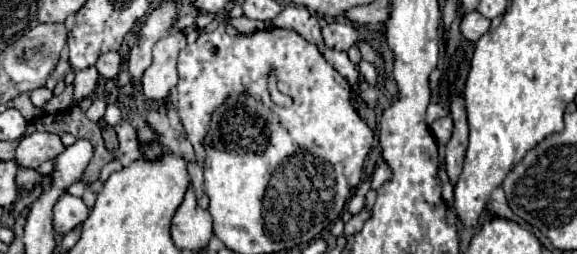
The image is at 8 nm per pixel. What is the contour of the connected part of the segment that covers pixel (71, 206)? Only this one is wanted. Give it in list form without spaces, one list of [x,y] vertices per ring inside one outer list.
[[[70,193],[62,195],[54,207],[54,229],[58,233],[68,233],[72,231],[76,225],[84,223],[88,217],[90,209],[84,205],[84,201],[80,197],[74,197]]]

